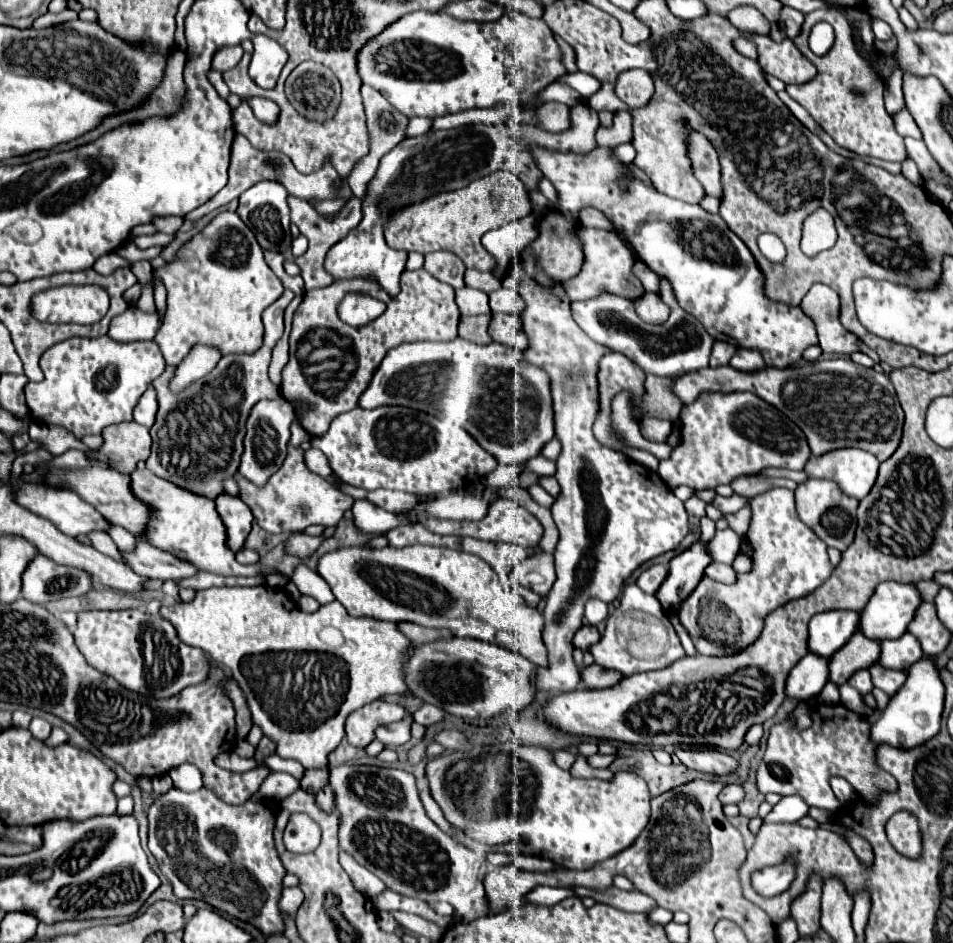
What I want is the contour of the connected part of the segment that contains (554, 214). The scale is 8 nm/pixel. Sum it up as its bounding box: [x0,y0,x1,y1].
[526,211,584,283]

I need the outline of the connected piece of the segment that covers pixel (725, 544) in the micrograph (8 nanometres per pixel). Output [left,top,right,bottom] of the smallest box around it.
[706,529,742,565]

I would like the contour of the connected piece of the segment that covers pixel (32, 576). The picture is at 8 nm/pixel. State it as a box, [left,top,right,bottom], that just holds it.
[22,555,92,603]

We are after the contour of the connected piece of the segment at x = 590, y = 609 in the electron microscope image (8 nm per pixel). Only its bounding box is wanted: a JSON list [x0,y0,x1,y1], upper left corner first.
[584,599,608,625]

